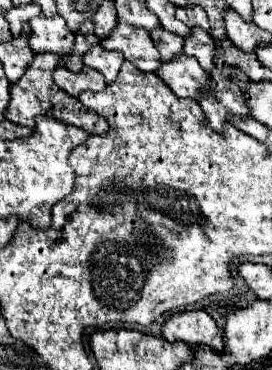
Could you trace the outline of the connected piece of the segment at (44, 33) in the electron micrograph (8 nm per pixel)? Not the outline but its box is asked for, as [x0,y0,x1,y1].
[28,16,74,56]

